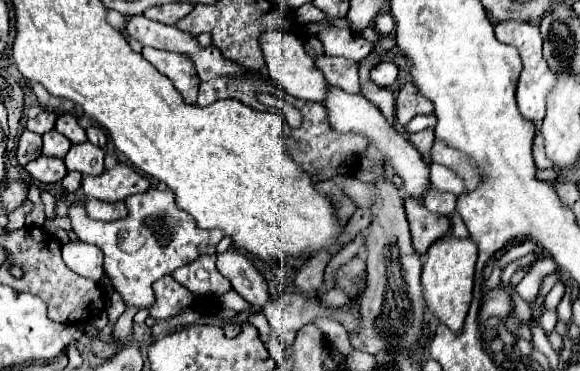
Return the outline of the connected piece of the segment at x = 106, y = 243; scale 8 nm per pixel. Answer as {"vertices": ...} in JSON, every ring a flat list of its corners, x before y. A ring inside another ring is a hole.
{"vertices":[[149,188,147,192,143,194,133,194,125,200,127,204,127,218,123,220,113,220,113,222,95,222,91,220,83,206,79,204,67,204,69,208,69,220,71,220,71,226,73,226,73,232,83,240,83,242,89,242,89,244,95,244,103,254,105,254,105,262,103,262,103,270,107,274,107,278,111,280,111,286,115,292,121,294,123,302,127,308,149,308,153,302,155,302,155,294,151,290,151,284,155,280,159,280,161,276,165,274,171,274,175,268,183,266,183,264,189,264,191,260,197,260,199,256,203,254,215,254,215,248,219,244,219,240,223,238,223,234,219,230,201,230,195,226,195,220,179,210,175,206,175,196,167,190,167,192,161,192,157,188]]}

